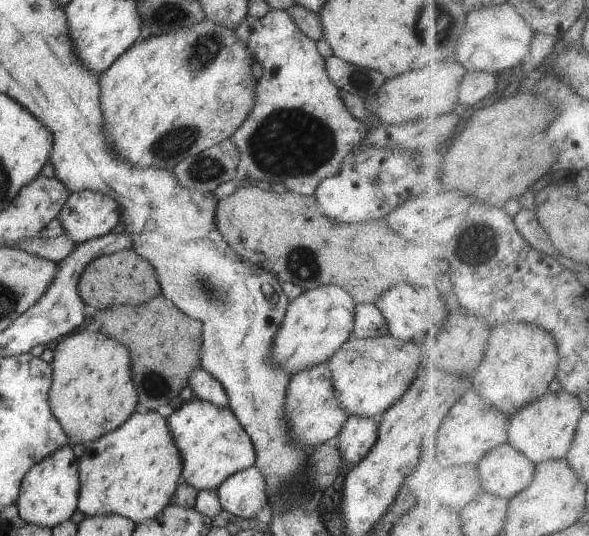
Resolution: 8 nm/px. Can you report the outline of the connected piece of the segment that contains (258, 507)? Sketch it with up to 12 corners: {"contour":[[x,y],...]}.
{"contour":[[255,465],[216,490],[225,512],[265,516],[265,479]]}

